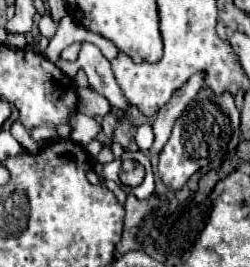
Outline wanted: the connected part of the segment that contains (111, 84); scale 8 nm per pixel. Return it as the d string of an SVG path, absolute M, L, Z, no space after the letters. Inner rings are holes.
M85 42L79 52L79 58L75 62L58 63L57 61L56 65L70 78L74 78L79 68L85 70L85 74L89 78L89 86L97 94L105 96L113 108L121 108L121 110L131 108L129 100L123 96L117 80L113 76L109 60L101 54L101 50L95 44Z

